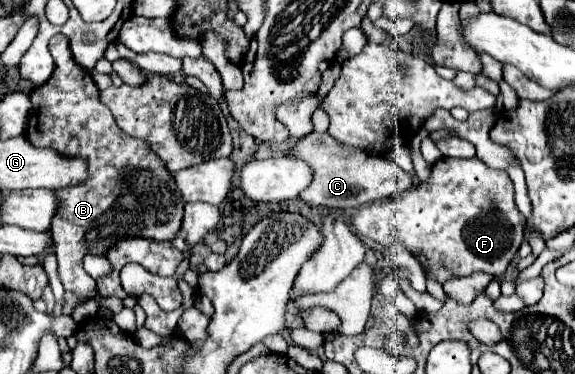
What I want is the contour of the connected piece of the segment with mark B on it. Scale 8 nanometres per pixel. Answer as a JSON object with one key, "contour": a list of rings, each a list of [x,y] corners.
{"contour":[[[54,35],[50,39],[50,53],[54,57],[56,67],[52,77],[30,93],[32,109],[26,127],[26,137],[34,147],[52,147],[64,157],[84,157],[84,161],[88,163],[88,177],[84,183],[76,187],[56,189],[56,199],[60,199],[60,211],[56,211],[56,219],[52,219],[52,227],[50,227],[50,235],[54,239],[54,247],[58,255],[58,275],[62,285],[66,291],[76,291],[76,295],[84,295],[84,293],[92,293],[96,287],[96,281],[88,277],[82,269],[82,257],[90,253],[88,247],[110,247],[112,241],[130,235],[170,241],[180,231],[184,199],[172,175],[164,169],[164,163],[148,147],[148,143],[124,135],[124,131],[116,125],[110,109],[98,101],[100,91],[92,75],[72,59],[72,51],[68,47],[66,35]]]}

